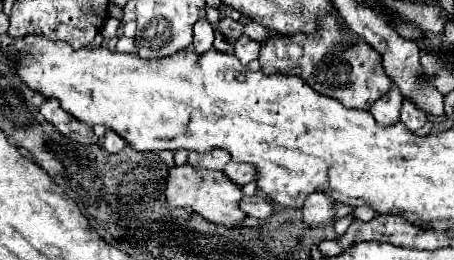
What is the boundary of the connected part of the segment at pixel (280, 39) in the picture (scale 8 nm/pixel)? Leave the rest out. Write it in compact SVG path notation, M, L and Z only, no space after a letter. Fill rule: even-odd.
M326 16L320 20L320 26L330 26L330 30L320 30L314 36L294 34L294 36L274 36L270 38L260 52L260 66L264 74L296 74L306 84L310 84L320 94L332 96L340 100L346 108L370 108L380 96L388 92L392 86L392 80L384 76L384 66L378 58L378 52L372 50L368 44L354 44L348 46L344 42L344 32L340 32L340 26L336 18ZM302 46L302 56L292 56L290 48Z

